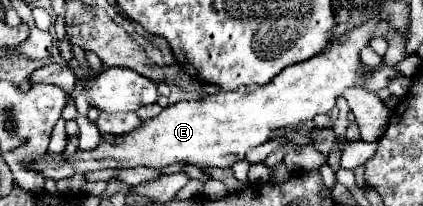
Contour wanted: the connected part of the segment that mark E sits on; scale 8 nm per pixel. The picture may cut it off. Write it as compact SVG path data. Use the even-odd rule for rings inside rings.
M372 18L372 20L364 22L362 26L350 30L348 38L344 42L332 44L322 54L318 54L318 56L314 56L314 58L310 58L306 62L300 62L300 64L284 68L272 82L268 82L266 86L256 88L254 92L244 92L244 90L224 92L222 90L222 92L218 92L214 96L200 96L200 100L180 100L180 102L164 108L156 118L142 122L136 130L124 132L124 134L116 136L112 142L102 138L102 142L94 150L88 150L88 152L78 150L72 156L64 156L64 154L50 156L50 154L44 154L40 158L28 160L28 170L40 172L44 178L62 180L62 178L70 178L74 174L86 174L86 172L92 172L92 170L136 168L136 166L164 168L164 166L170 166L170 164L176 164L176 162L190 164L190 166L196 166L200 170L204 170L208 166L212 166L212 168L232 166L234 162L244 158L246 150L256 148L256 146L268 142L268 136L270 136L272 130L282 130L282 128L288 128L288 126L312 120L316 114L326 114L326 112L330 112L336 106L336 98L344 92L344 88L360 86L364 82L364 76L358 72L358 68L362 66L362 60L360 60L358 54L360 54L360 50L364 46L368 46L368 38L372 38L372 36L386 36L386 40L388 40L388 52L382 58L384 64L394 66L394 64L398 64L398 62L402 62L406 58L404 56L406 38L400 32L396 32L394 28L390 28L390 24L386 20Z

